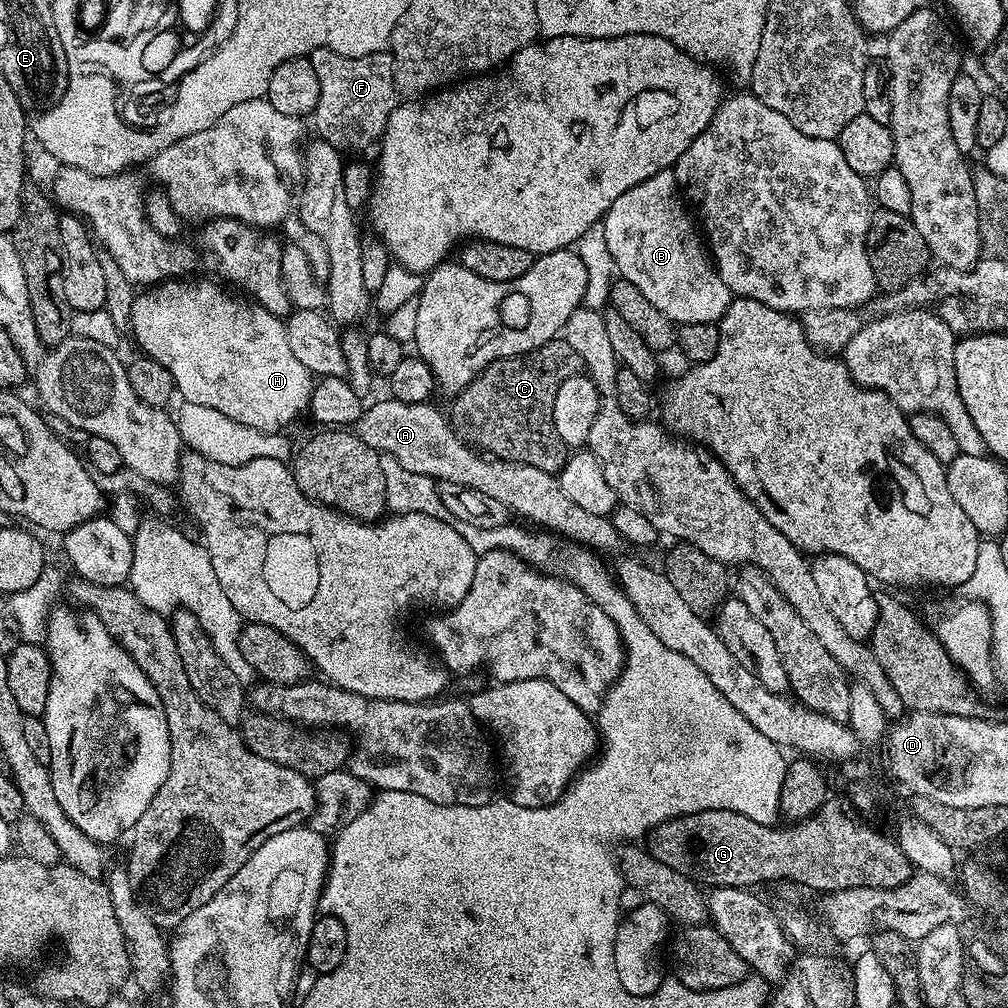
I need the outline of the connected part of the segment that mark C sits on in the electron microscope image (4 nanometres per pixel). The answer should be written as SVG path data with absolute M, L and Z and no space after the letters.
M557 338L538 346L538 350L530 350L521 356L511 356L505 360L495 360L490 366L482 369L467 386L455 393L450 411L453 428L479 451L491 454L501 460L516 460L519 464L538 466L538 470L559 473L568 459L569 449L558 438L558 430L552 421L554 414L554 397L558 395L558 386L566 382L566 378L581 375L584 363L578 358L578 350L570 346L562 338Z

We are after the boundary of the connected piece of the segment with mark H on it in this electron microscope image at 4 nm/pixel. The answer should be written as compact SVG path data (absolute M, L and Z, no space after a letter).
M173 278L158 284L145 287L143 291L137 295L134 306L132 307L132 323L131 331L136 331L136 340L141 344L143 355L154 358L158 362L162 362L162 366L166 366L166 370L170 370L170 374L176 383L176 391L183 397L187 403L198 408L213 408L222 414L226 414L226 418L234 418L234 422L243 424L246 428L257 428L259 432L271 432L273 434L284 430L284 427L295 418L299 412L303 413L308 407L310 398L312 397L312 385L314 377L311 372L306 370L306 366L302 366L302 362L298 362L298 358L290 350L290 338L286 338L286 330L284 329L285 321L279 316L270 314L270 310L266 310L260 304L253 302L248 298L241 298L239 295L231 296L227 292L227 287L219 288L216 284L211 284L208 280L188 280L192 278Z

